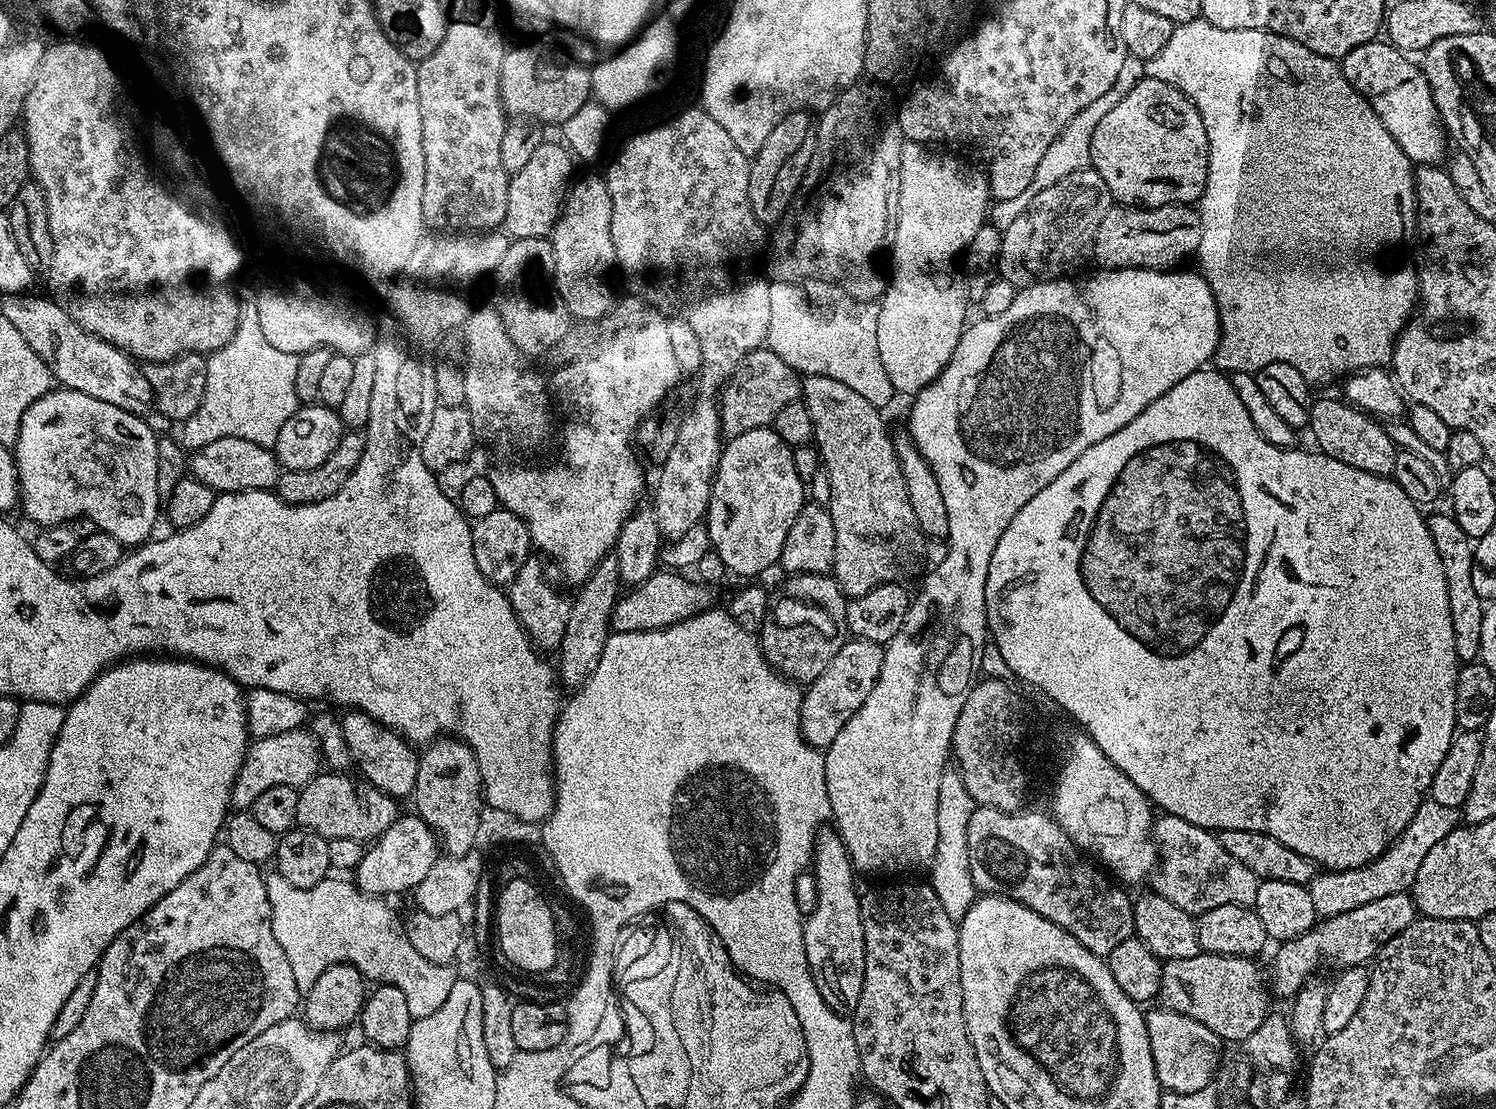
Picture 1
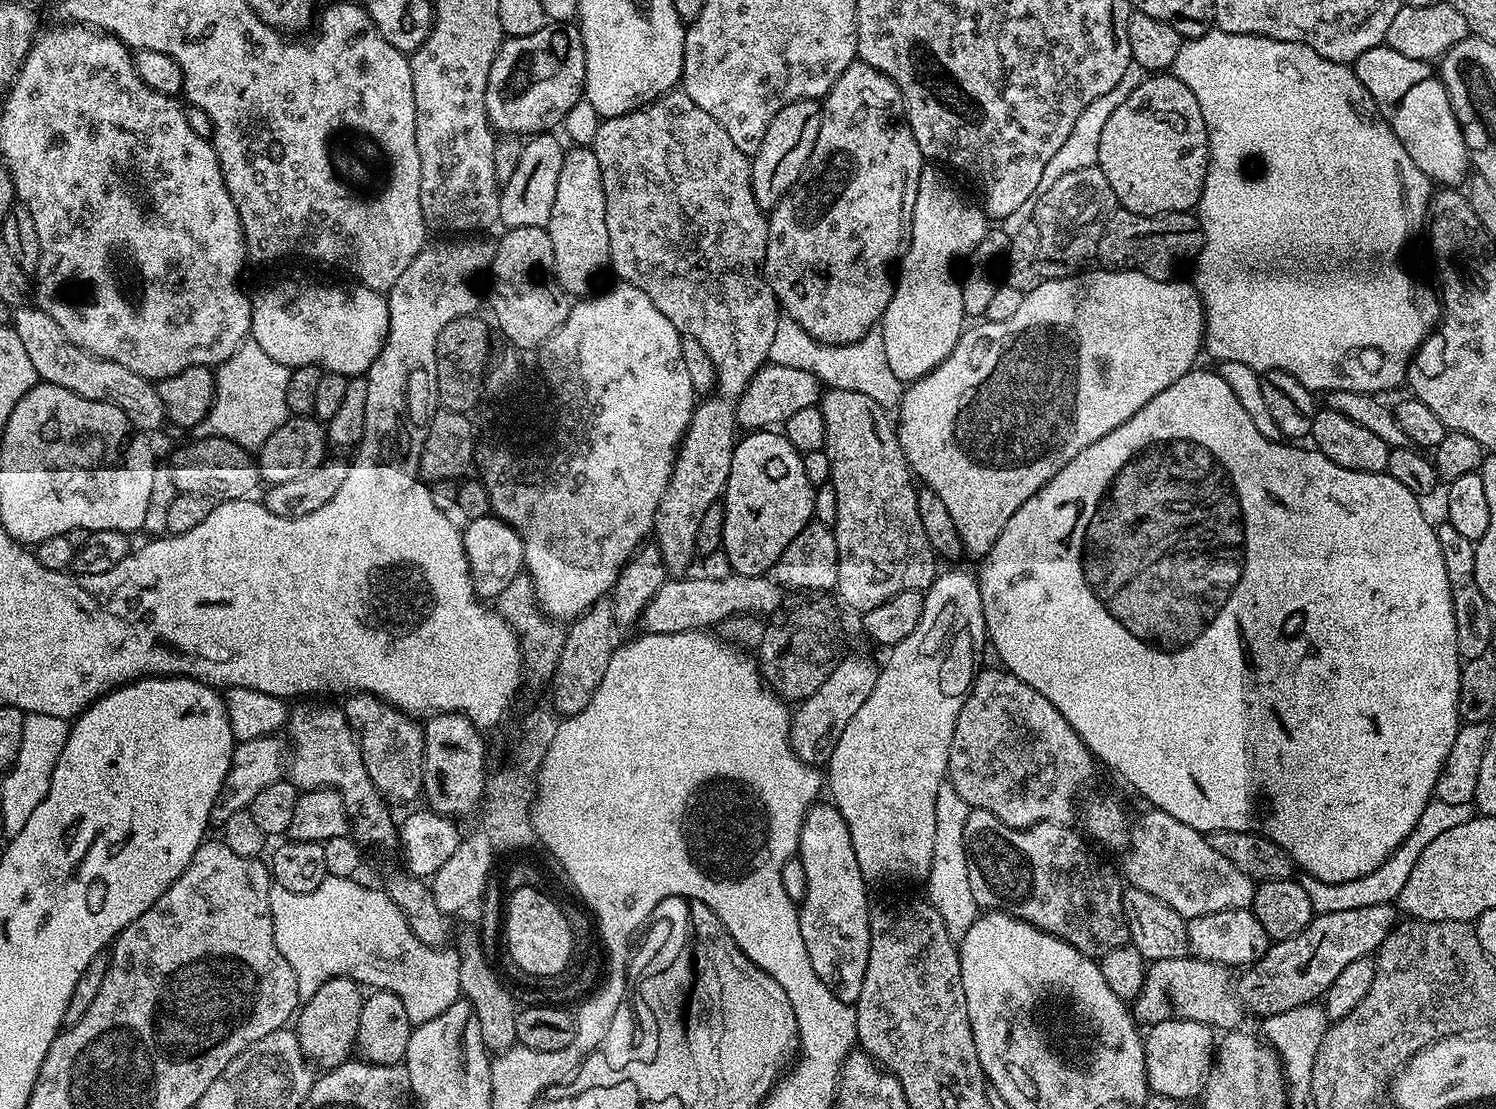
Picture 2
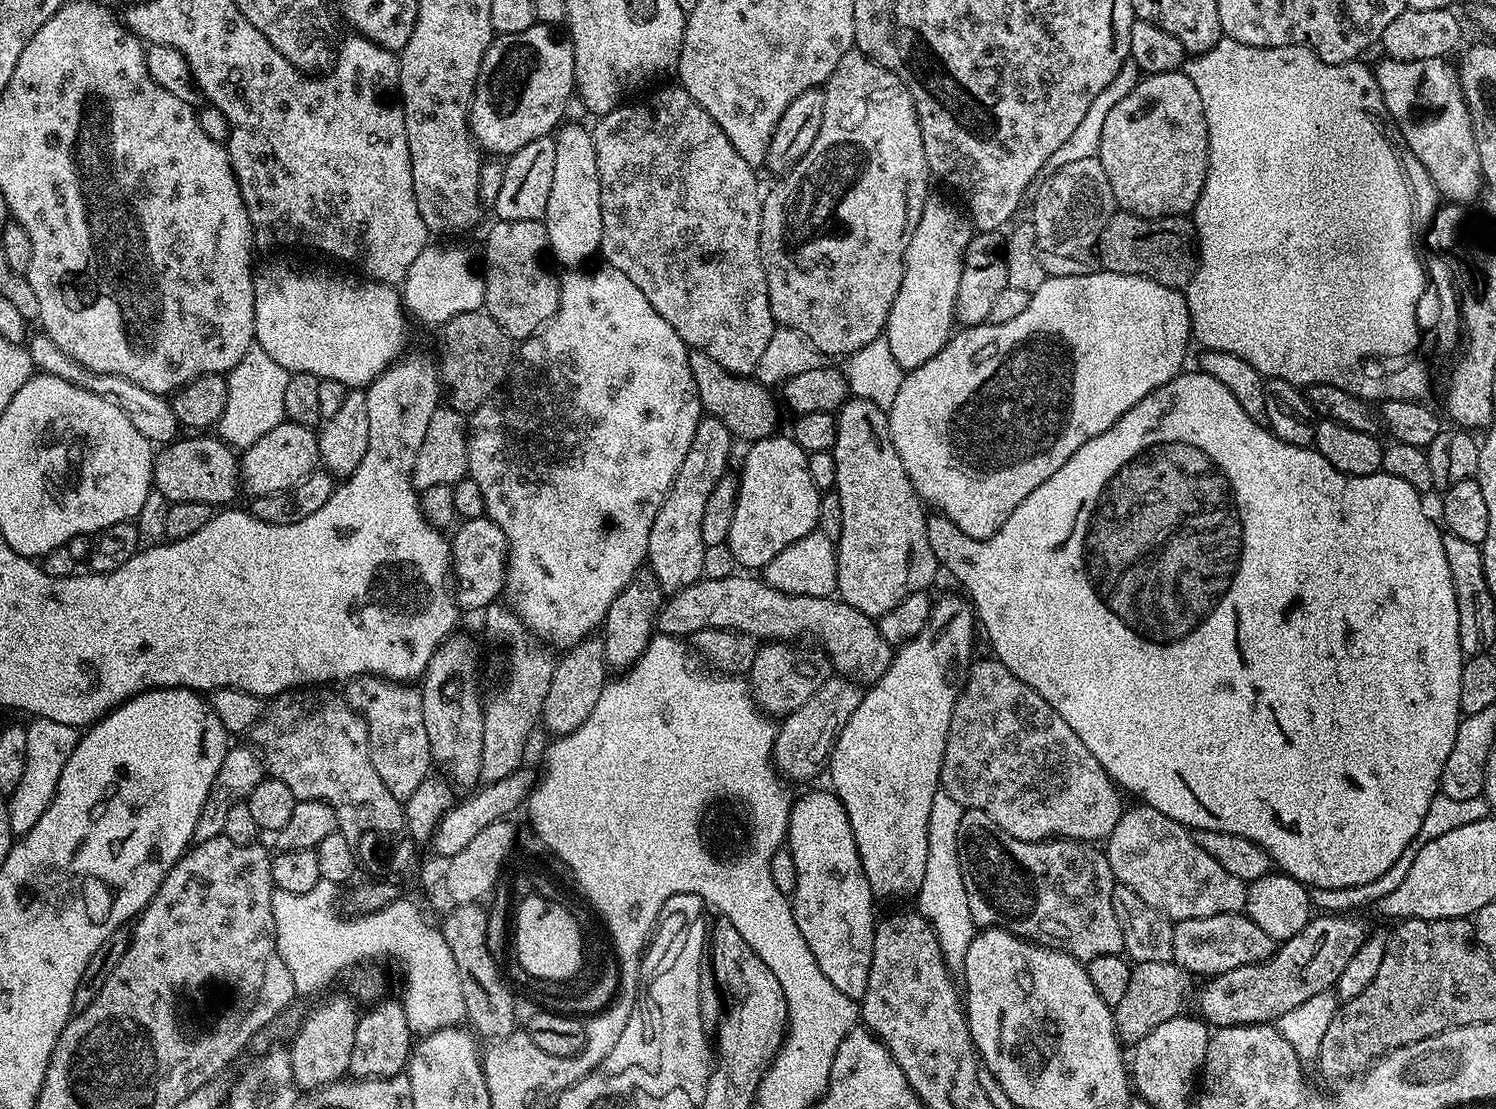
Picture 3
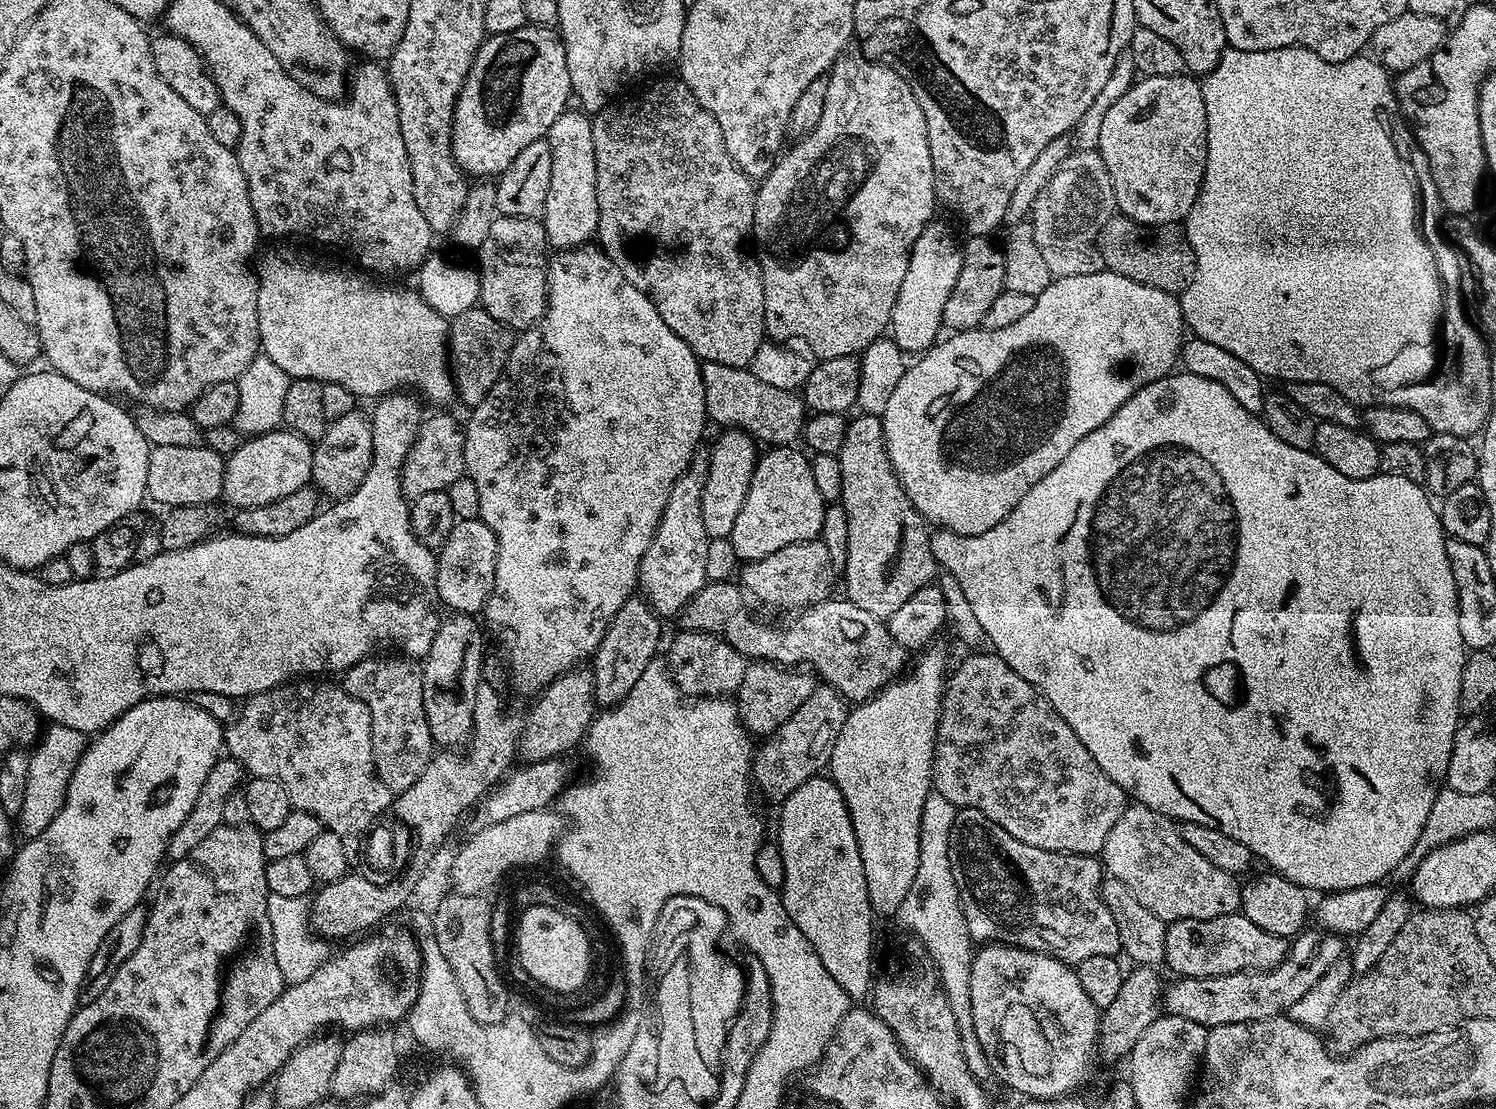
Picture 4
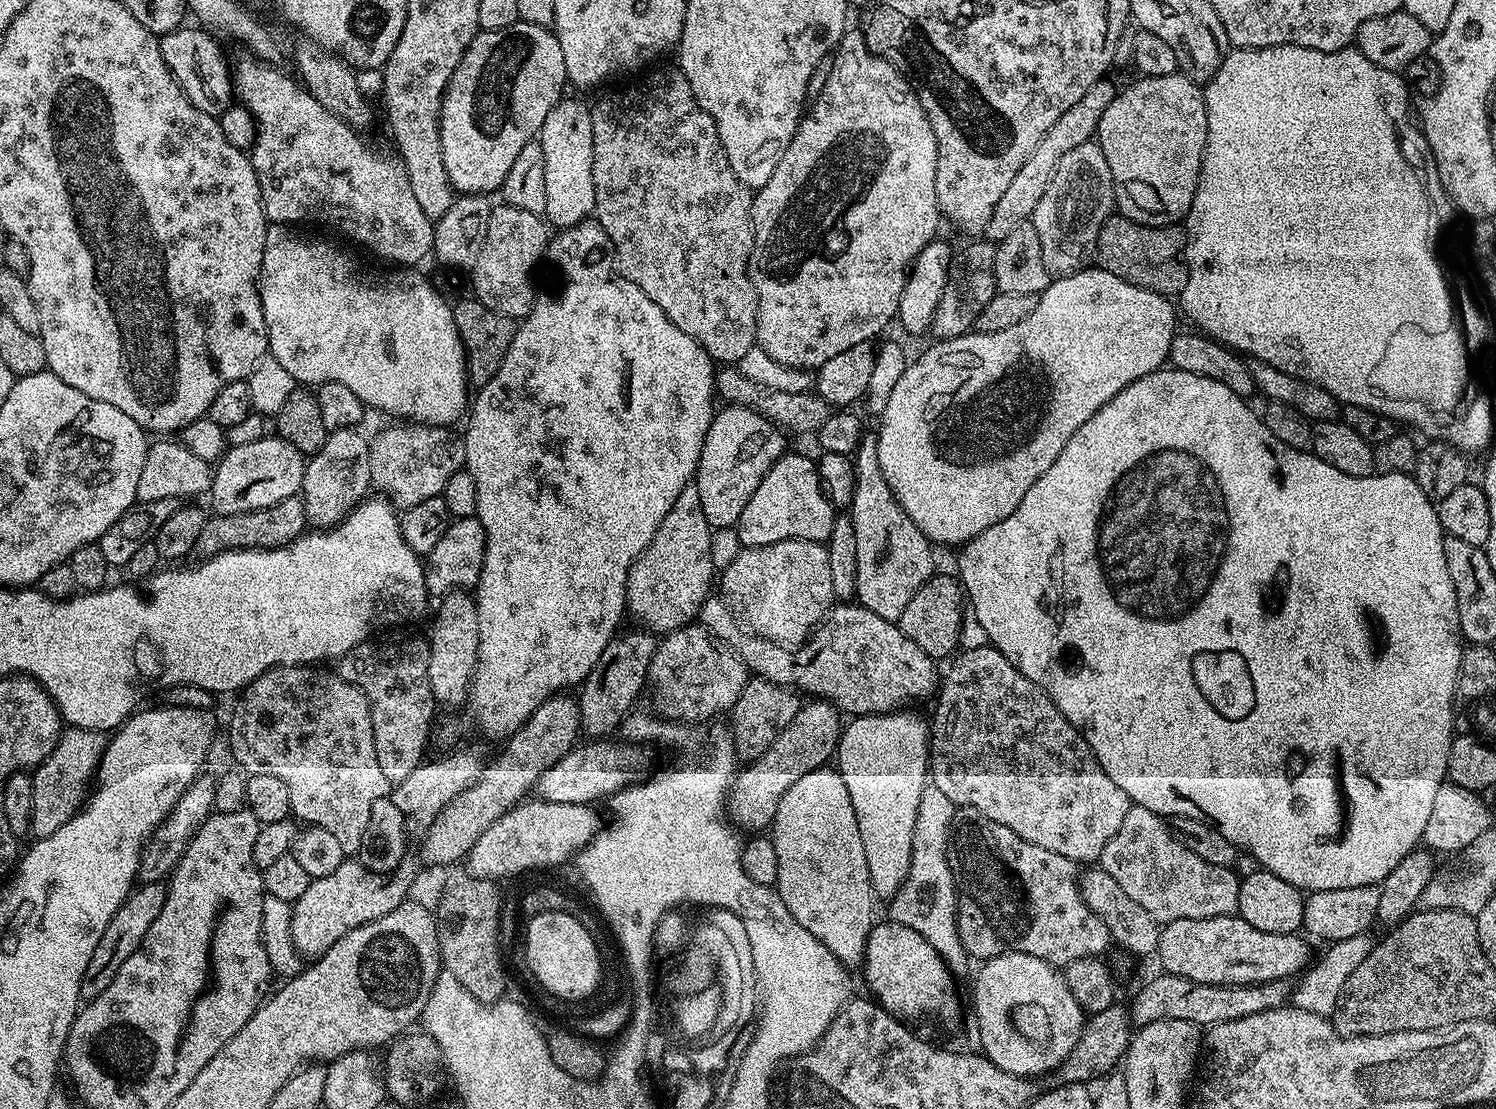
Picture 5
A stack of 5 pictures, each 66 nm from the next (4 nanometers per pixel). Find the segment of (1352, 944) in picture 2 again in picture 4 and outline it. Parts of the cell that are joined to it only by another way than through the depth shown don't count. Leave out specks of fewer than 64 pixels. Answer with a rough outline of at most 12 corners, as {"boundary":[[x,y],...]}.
{"boundary":[[1305,930],[1261,972],[1163,989],[1167,1015],[1204,1028],[1291,1013],[1346,952]]}

